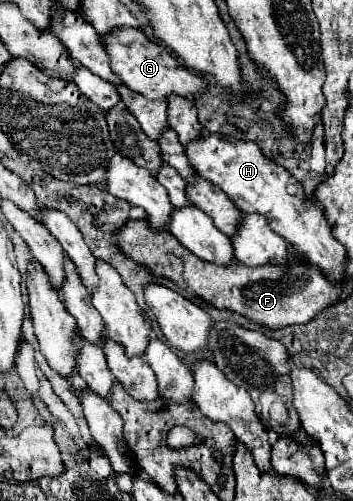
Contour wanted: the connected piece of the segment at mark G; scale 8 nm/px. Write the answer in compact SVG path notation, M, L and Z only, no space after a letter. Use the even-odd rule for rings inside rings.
M119 28L119 30L111 32L103 44L105 44L107 54L111 56L113 72L117 72L123 78L123 84L129 90L139 92L149 100L163 100L169 94L191 98L197 92L203 92L207 88L207 82L203 76L181 66L177 62L177 58L165 46L151 42L141 30Z

